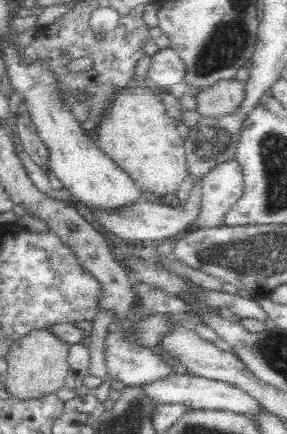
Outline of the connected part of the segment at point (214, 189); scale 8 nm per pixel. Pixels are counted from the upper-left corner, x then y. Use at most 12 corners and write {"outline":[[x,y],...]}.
{"outline":[[235,161],[201,183],[199,230],[223,226],[243,191]]}

